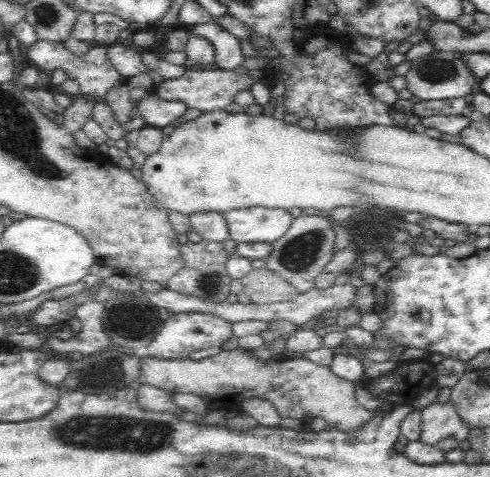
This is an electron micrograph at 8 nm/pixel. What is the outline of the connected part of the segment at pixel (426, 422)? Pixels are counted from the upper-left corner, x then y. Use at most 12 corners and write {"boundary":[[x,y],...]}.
{"boundary":[[436,399],[421,410],[421,444],[459,444],[470,429],[451,401]]}

